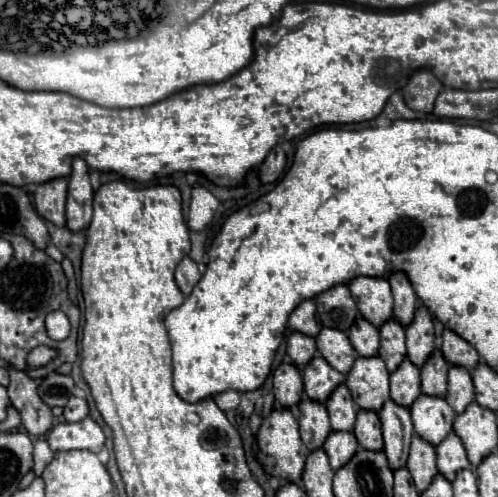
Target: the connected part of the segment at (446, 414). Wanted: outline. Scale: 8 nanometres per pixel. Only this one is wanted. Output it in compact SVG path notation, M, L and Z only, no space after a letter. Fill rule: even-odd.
M420 394L420 398L416 398L410 414L414 432L432 446L438 446L452 432L452 422L456 418L456 412L444 398L426 394Z

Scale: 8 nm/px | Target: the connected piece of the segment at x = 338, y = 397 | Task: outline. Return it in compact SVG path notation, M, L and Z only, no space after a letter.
M340 384L328 398L328 402L324 404L328 414L330 414L330 422L332 422L332 430L352 430L354 422L356 422L356 414L358 414L358 406L354 404L350 390Z

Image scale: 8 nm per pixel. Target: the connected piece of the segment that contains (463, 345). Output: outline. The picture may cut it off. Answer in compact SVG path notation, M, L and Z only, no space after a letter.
M448 328L442 334L442 354L452 366L464 366L466 370L476 368L480 362L478 352Z

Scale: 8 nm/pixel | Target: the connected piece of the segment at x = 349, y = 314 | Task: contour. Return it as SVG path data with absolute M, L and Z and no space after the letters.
M338 284L314 298L318 306L318 318L322 326L332 326L336 330L348 330L358 318L358 308L346 284Z

